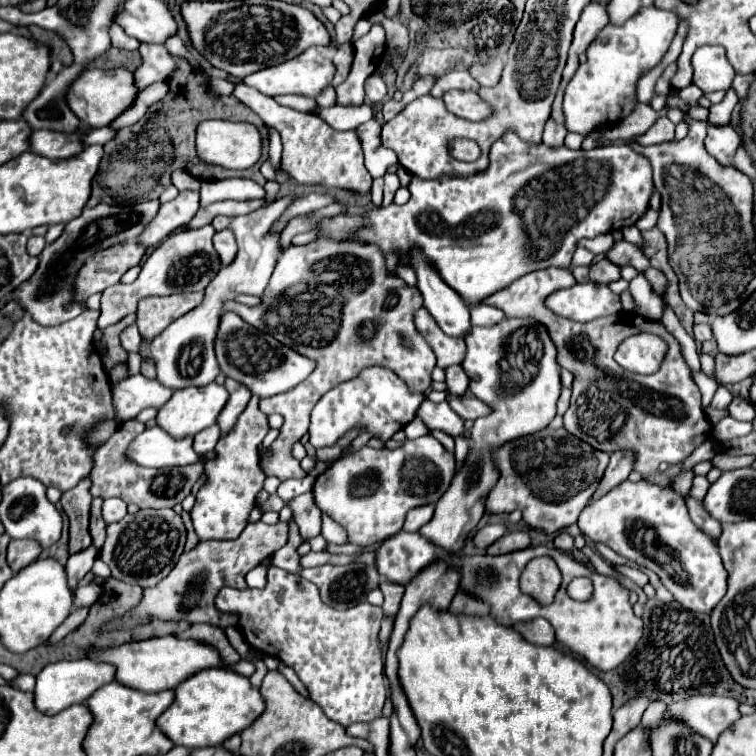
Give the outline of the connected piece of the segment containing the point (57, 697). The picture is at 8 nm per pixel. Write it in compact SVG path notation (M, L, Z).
M89 659L51 663L37 675L37 683L33 691L35 709L41 709L41 713L45 715L55 715L69 705L83 703L95 689L99 689L105 683L111 683L113 679L115 679L115 667L109 663L95 663Z

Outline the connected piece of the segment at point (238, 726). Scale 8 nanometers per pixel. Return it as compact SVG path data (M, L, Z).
M221 667L197 671L181 681L173 691L175 701L155 723L175 745L187 749L221 745L231 735L249 727L265 709L261 693L251 687L247 677Z

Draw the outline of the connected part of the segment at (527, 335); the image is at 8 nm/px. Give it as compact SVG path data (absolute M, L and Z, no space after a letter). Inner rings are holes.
M533 317L503 319L493 327L473 327L467 335L467 357L463 359L463 369L469 377L471 391L477 399L493 407L489 417L475 421L469 439L469 455L463 467L455 473L451 487L437 501L433 519L423 525L421 533L431 543L443 547L449 553L459 553L465 537L485 513L483 499L495 485L499 471L491 463L491 449L499 447L511 439L537 433L549 425L557 413L557 399L561 393L561 377L557 363L557 349L551 341L547 329L539 325ZM503 359L509 363L509 373L519 373L525 379L503 383Z

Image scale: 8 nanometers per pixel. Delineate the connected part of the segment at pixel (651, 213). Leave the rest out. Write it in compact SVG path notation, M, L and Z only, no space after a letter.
M648 208L643 216L636 222L637 228L643 232L652 229L657 224L658 212L652 208Z

